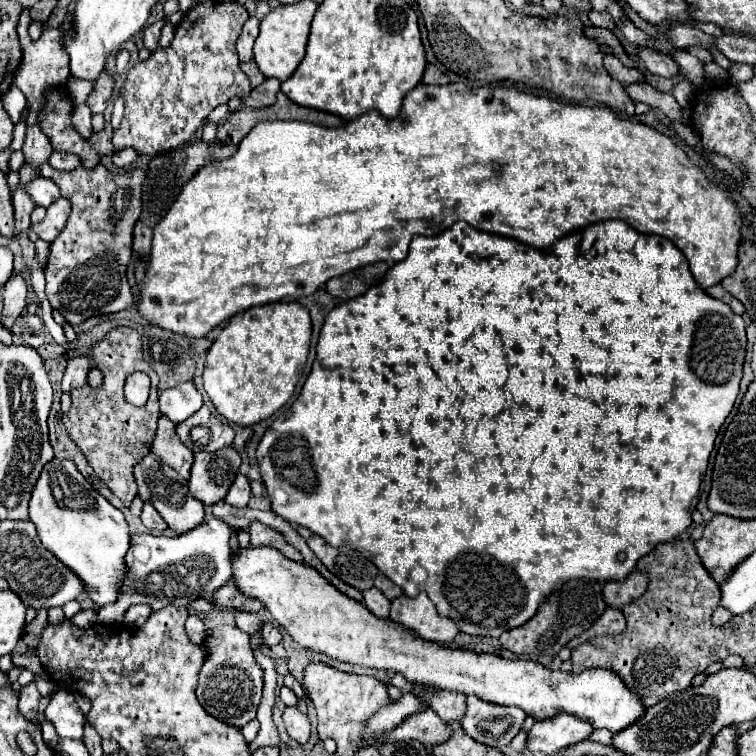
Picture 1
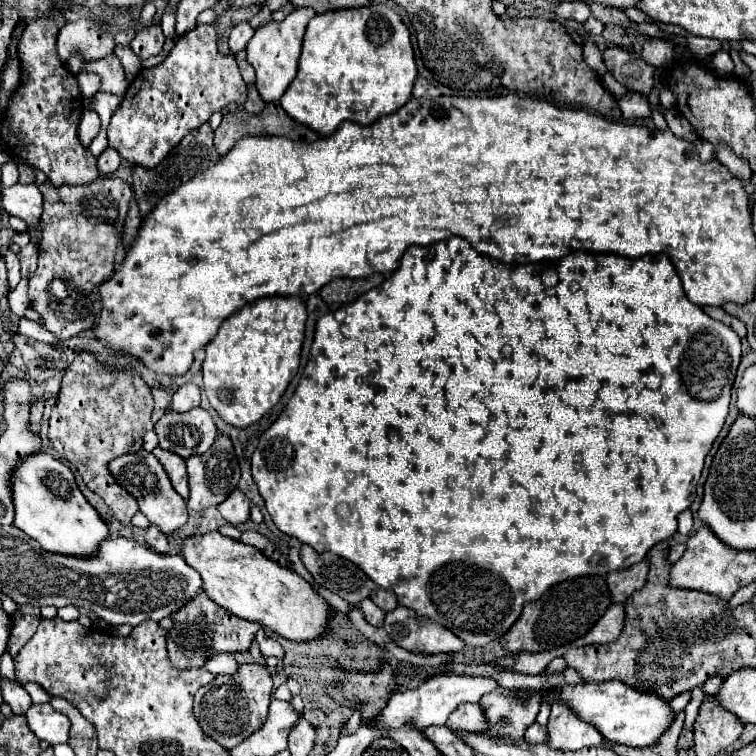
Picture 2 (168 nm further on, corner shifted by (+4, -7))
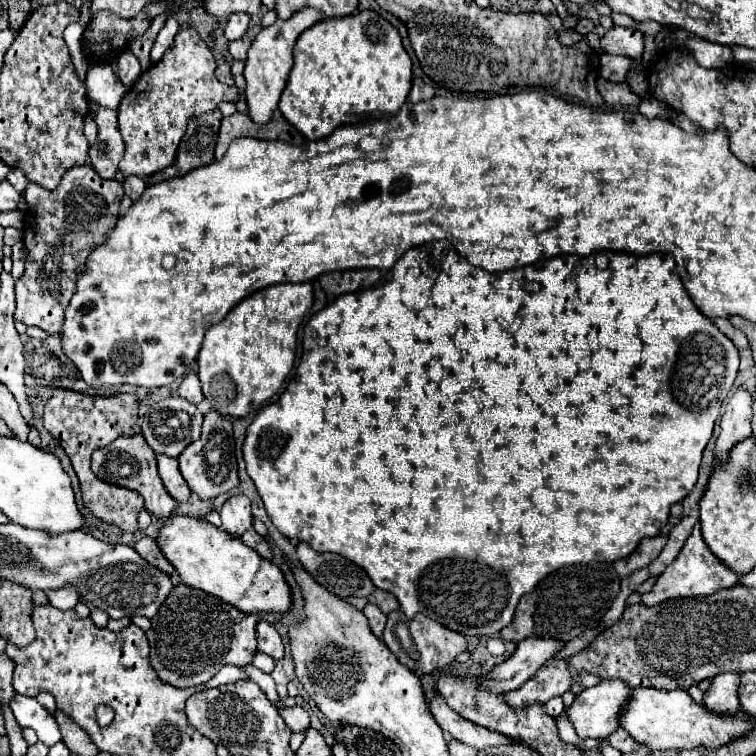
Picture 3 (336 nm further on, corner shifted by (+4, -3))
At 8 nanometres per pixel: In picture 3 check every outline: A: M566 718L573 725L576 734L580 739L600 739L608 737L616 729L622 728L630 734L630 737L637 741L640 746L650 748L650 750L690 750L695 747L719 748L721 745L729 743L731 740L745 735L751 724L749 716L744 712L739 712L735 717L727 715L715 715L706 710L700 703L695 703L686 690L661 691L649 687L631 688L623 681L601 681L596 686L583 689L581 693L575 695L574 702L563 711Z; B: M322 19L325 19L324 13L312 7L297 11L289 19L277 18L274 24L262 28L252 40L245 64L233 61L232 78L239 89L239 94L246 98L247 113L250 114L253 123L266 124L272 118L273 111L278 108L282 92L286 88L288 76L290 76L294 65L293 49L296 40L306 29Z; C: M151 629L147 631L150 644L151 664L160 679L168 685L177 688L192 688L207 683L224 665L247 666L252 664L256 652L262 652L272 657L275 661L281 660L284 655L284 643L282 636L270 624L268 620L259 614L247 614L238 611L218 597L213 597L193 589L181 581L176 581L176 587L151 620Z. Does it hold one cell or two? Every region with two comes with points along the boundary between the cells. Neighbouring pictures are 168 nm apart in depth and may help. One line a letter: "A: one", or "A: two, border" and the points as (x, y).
A: two, border (632, 688), (626, 702), (620, 708), (618, 715), (619, 727)
B: two, border (245, 64), (242, 71), (245, 95)
C: two, border (260, 616), (255, 624), (257, 651)

